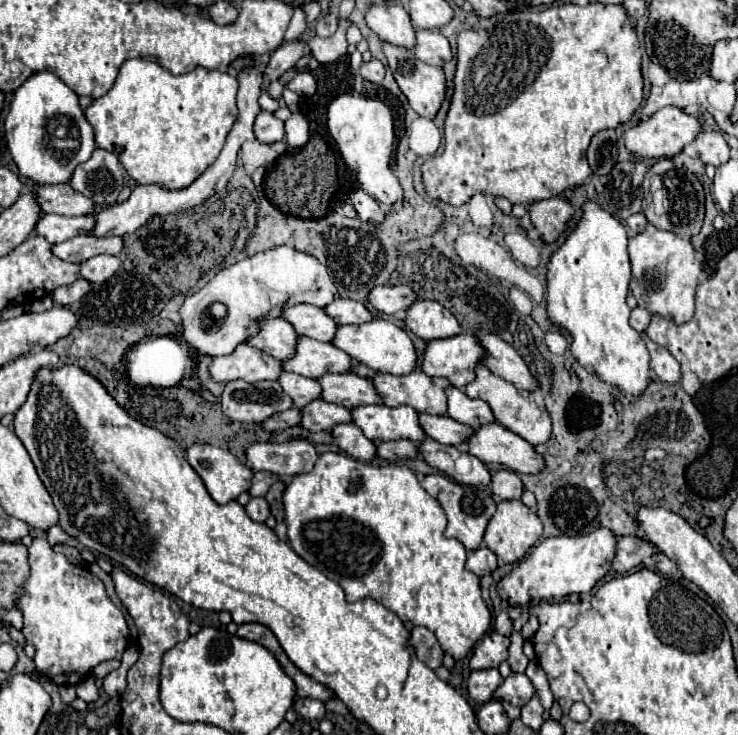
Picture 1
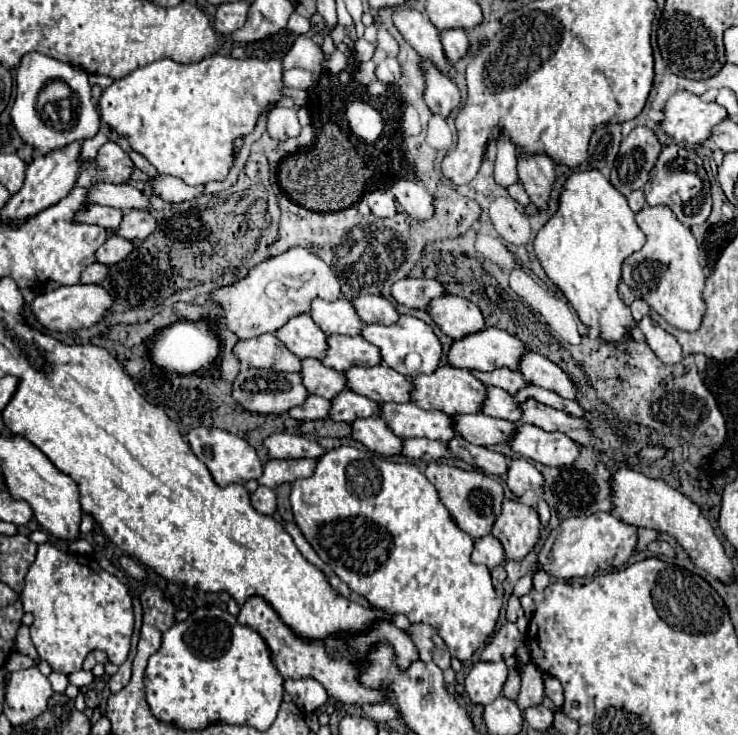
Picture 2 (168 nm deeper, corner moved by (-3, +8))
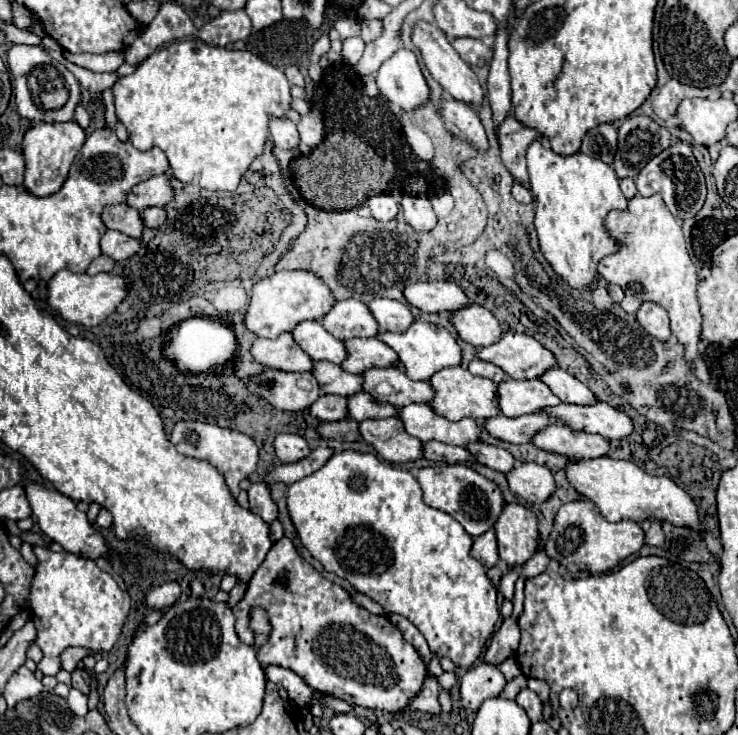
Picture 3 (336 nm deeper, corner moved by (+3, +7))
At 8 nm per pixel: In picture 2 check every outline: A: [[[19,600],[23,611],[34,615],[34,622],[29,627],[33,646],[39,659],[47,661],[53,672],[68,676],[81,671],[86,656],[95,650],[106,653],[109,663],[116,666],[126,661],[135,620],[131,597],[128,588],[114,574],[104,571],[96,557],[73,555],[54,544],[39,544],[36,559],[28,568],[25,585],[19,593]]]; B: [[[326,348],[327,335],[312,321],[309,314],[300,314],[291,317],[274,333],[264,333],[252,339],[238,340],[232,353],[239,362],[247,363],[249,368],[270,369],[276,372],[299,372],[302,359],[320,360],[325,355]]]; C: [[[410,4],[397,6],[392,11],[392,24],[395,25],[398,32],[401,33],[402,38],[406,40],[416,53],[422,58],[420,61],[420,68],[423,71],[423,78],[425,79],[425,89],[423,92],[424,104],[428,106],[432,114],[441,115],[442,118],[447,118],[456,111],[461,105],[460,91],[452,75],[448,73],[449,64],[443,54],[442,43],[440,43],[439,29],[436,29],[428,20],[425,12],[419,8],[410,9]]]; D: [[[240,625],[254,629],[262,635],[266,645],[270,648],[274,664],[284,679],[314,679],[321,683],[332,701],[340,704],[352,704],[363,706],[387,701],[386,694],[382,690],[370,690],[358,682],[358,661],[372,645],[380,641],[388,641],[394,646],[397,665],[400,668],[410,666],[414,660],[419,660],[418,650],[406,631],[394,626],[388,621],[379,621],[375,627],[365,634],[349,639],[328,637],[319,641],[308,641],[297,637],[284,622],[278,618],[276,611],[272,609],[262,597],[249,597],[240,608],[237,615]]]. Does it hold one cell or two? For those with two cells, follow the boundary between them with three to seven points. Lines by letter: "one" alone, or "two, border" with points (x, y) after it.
A: one
B: two, border (273, 333), (288, 350), (301, 359)
C: two, border (422, 58), (429, 58), (441, 70), (447, 73)
D: one

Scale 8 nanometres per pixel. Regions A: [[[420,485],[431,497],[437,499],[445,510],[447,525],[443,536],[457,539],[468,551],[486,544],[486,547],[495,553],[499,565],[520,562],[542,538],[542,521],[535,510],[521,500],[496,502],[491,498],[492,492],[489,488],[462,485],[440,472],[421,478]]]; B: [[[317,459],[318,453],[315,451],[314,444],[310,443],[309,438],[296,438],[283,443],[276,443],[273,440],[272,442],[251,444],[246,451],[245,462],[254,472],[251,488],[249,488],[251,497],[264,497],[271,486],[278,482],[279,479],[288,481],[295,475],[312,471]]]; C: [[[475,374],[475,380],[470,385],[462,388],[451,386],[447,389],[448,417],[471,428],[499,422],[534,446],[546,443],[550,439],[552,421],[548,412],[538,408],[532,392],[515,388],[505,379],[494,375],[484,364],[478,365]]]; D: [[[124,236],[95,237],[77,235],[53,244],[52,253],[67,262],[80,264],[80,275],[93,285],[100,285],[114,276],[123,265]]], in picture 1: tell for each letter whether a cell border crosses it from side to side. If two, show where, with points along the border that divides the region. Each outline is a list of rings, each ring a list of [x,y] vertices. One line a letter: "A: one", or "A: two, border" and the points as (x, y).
A: two, border (496, 502), (494, 512), (484, 530), (483, 542)
B: two, border (254, 472), (256, 470), (269, 470), (279, 478)
C: two, border (462, 388), (469, 396), (482, 399), (491, 409), (497, 422)
D: two, border (120, 256), (107, 253), (95, 254), (79, 263)

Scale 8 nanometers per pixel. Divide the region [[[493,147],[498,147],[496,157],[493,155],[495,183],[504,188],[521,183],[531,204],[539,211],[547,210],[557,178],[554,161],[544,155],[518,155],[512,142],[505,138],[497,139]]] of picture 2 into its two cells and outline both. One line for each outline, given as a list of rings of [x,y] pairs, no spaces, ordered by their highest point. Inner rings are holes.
[[[505,138],[497,139],[493,147],[498,147],[494,159],[493,177],[497,185],[508,188],[510,185],[519,183],[517,173],[518,154],[512,142]]]
[[[518,155],[517,173],[531,204],[539,211],[547,210],[557,178],[554,161],[544,155]]]

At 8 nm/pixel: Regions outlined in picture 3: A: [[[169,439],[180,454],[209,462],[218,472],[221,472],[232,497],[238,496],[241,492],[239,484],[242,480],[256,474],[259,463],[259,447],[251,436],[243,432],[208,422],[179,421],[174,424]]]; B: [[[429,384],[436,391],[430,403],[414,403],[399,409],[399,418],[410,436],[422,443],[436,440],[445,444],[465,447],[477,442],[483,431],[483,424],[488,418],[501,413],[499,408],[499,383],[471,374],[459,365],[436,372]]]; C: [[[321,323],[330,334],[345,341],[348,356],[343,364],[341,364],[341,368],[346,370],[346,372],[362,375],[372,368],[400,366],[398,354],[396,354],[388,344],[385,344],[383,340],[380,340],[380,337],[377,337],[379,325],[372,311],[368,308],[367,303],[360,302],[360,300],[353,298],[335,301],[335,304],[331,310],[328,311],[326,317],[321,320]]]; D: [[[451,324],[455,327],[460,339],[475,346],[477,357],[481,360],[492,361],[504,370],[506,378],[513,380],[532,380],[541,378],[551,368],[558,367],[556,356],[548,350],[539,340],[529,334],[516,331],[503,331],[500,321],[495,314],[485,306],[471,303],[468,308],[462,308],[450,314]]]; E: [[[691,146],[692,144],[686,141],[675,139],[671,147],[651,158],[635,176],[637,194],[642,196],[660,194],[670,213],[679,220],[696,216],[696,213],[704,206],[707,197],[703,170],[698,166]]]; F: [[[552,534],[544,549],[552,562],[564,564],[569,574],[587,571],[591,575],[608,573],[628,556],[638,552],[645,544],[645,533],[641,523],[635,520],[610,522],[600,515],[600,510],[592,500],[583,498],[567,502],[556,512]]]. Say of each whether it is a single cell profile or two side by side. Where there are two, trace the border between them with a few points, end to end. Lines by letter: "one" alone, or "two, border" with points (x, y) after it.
A: one
B: two, border (430, 403), (429, 405), (434, 410), (449, 419), (456, 420), (468, 416), (482, 422)
C: two, border (376, 336), (356, 336), (345, 341)
D: two, border (503, 331), (495, 342), (479, 349)
E: one
F: one

